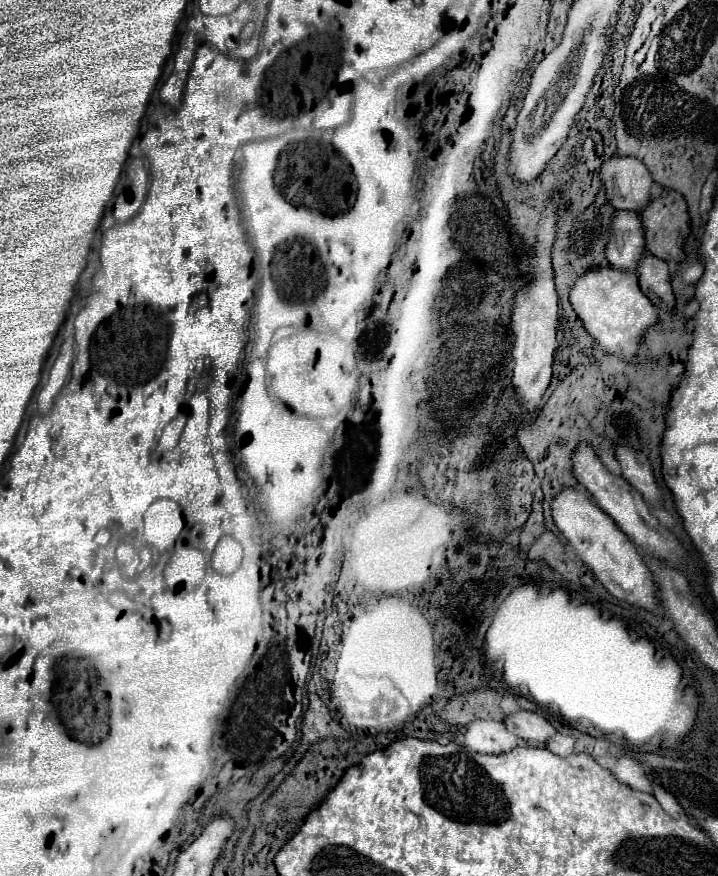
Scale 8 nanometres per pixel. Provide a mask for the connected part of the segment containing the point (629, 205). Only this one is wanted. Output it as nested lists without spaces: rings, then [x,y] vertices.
[[[612,155],[602,163],[600,181],[612,207],[632,209],[636,213],[648,203],[654,183],[650,171],[636,157],[624,155]]]

